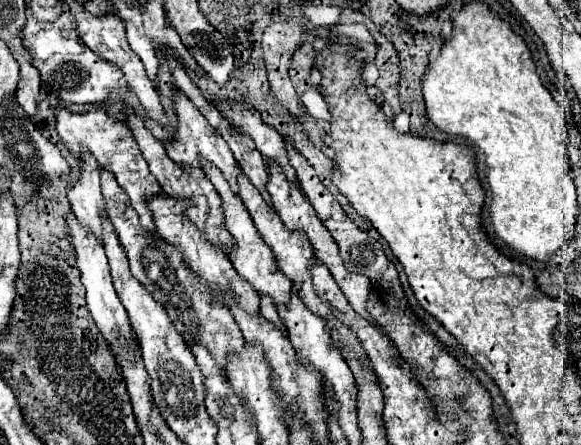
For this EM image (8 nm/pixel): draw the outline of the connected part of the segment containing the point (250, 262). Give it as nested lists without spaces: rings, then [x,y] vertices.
[[[204,166],[204,174],[216,186],[216,192],[222,198],[224,226],[232,234],[234,246],[236,246],[236,250],[232,250],[232,254],[228,254],[228,258],[232,260],[232,266],[236,268],[236,272],[240,276],[244,276],[254,286],[256,292],[268,294],[274,300],[274,304],[288,302],[292,282],[288,282],[288,278],[284,278],[284,274],[280,274],[280,268],[276,268],[276,258],[272,258],[272,250],[268,250],[268,244],[260,238],[260,234],[252,222],[252,216],[248,214],[242,198],[238,194],[232,194],[232,188],[228,186],[228,182],[224,182],[224,176],[220,174],[220,170],[216,170],[216,166]]]

